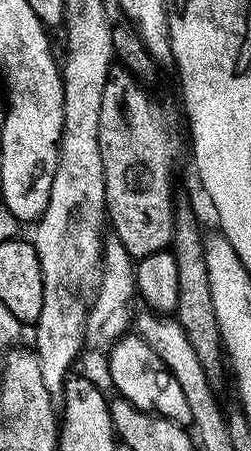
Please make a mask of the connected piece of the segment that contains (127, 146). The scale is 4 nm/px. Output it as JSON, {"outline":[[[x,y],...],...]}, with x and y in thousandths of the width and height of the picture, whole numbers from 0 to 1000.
{"outline":[[[502,155],[446,157],[418,182],[418,208],[402,208],[402,271],[394,322],[402,368],[418,395],[422,486],[450,521],[498,545],[530,572],[645,559],[681,539],[693,510],[689,428],[681,430],[681,370],[713,337],[713,293],[665,248],[645,248],[602,224],[602,213],[566,184]]]}

